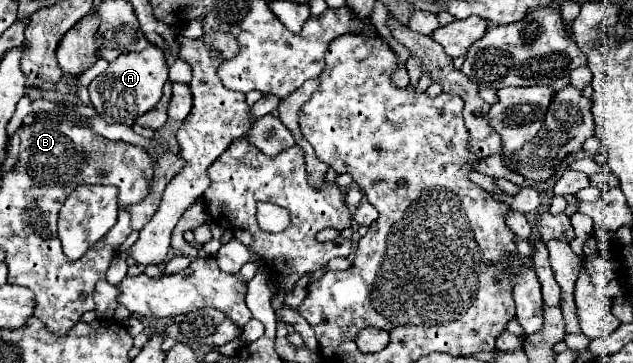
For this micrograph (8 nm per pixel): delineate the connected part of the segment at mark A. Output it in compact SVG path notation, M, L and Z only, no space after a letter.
M147 46L141 52L121 54L117 60L113 60L109 64L109 68L105 70L105 76L99 74L87 86L89 96L91 96L91 104L105 122L133 126L141 114L145 114L147 110L151 110L159 102L163 84L169 80L167 72L169 70L167 70L165 54L157 46Z

